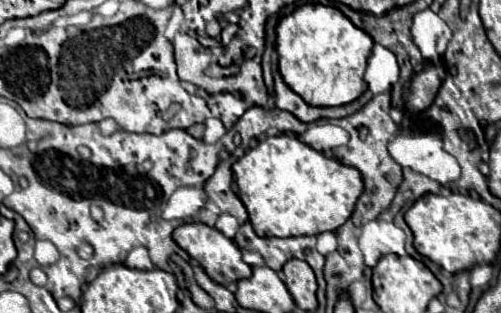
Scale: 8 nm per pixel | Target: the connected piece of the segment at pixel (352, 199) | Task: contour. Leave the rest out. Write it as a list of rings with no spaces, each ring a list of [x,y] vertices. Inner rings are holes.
[[[289,133],[263,138],[233,164],[233,174],[239,186],[239,198],[249,212],[249,220],[257,236],[317,236],[327,230],[337,230],[349,220],[365,188],[361,172],[323,156]]]

